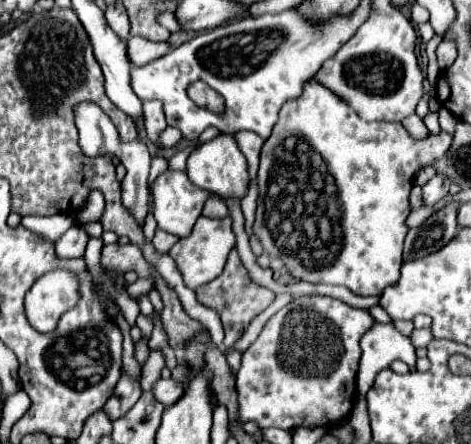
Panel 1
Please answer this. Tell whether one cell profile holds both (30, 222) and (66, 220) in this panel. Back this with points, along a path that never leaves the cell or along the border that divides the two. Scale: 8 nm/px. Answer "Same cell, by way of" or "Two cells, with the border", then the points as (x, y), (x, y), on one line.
Same cell, by way of (48, 225)

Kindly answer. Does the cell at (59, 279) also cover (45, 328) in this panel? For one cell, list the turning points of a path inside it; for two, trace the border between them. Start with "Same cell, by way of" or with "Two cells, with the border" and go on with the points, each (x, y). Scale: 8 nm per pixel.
Same cell, by way of (47, 304)

